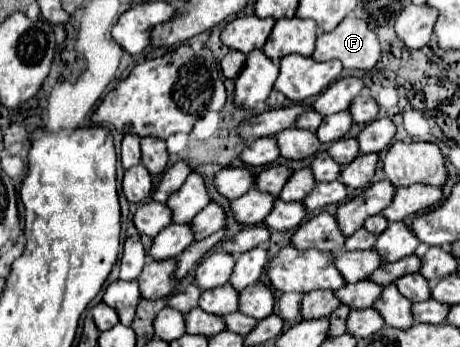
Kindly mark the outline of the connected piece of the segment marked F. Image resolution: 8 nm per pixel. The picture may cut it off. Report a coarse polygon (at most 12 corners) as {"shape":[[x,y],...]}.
{"shape":[[346,16],[318,36],[312,58],[372,70],[380,42],[366,22]]}

